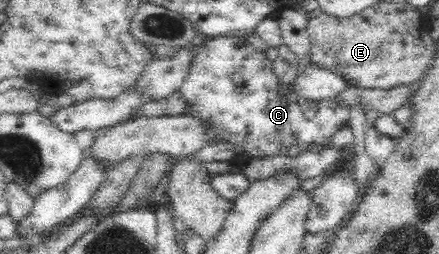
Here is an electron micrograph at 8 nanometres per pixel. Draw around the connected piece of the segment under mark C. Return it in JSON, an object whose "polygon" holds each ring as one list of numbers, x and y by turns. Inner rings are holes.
{"polygon":[[245,37,207,38,197,46,189,74,179,90,185,101,183,114,197,119,203,129,214,130,211,131,210,142,229,143,233,147,236,152,234,159,230,161,233,169,239,169,241,164,252,158,277,156,291,146,325,146,350,119,352,107,342,100,305,100,294,91,292,83,285,90,279,91,279,78,271,62,265,51,255,49]]}

